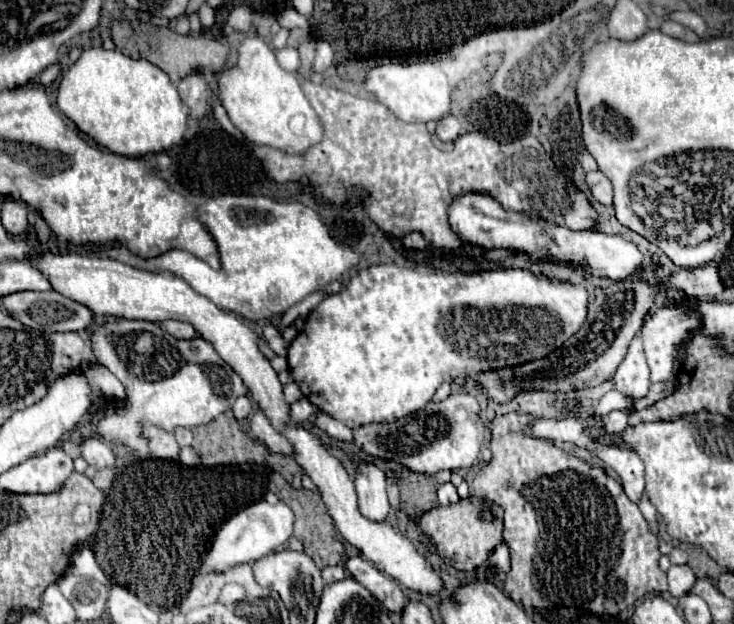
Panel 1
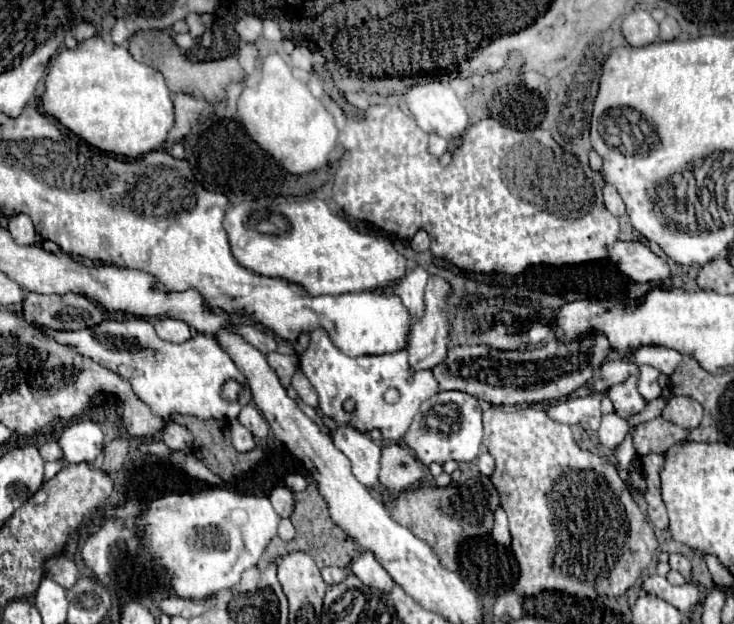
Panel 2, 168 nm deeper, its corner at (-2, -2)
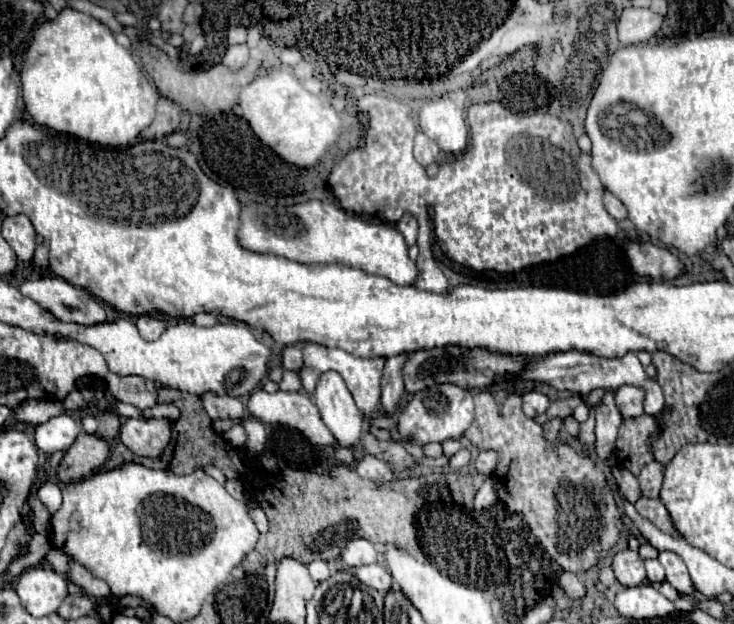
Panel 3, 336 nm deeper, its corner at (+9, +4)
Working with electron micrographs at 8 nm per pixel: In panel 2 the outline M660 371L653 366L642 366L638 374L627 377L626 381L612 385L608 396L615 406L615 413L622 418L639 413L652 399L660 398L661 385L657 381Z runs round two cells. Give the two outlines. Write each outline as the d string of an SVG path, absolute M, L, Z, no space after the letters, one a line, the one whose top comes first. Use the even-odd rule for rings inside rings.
M642 366L638 372L638 389L640 396L648 402L660 398L662 394L661 385L657 381L660 371L653 366Z
M638 374L627 377L626 381L612 385L608 396L615 406L615 413L622 418L639 413L645 408L646 401L640 396Z

